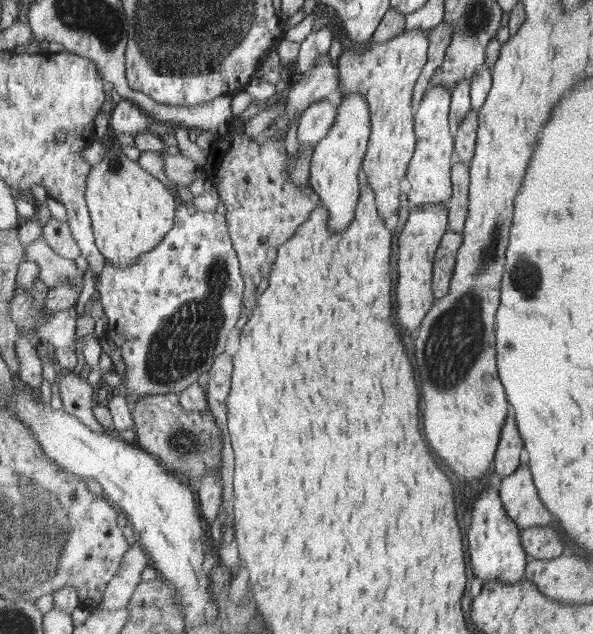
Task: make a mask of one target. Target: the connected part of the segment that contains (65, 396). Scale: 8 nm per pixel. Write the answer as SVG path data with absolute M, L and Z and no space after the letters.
M72 370L65 374L60 379L60 395L66 411L72 413L74 417L78 417L80 421L84 421L94 433L109 431L92 413L96 389L88 383L87 379L82 379L79 374L76 375Z

